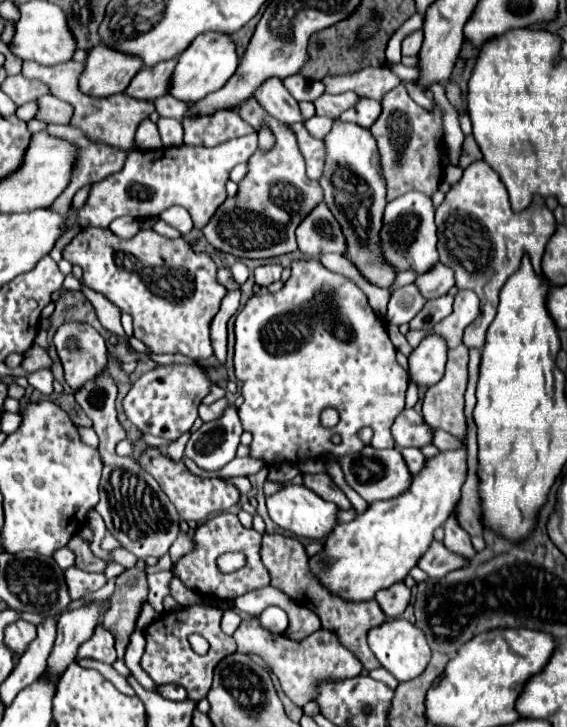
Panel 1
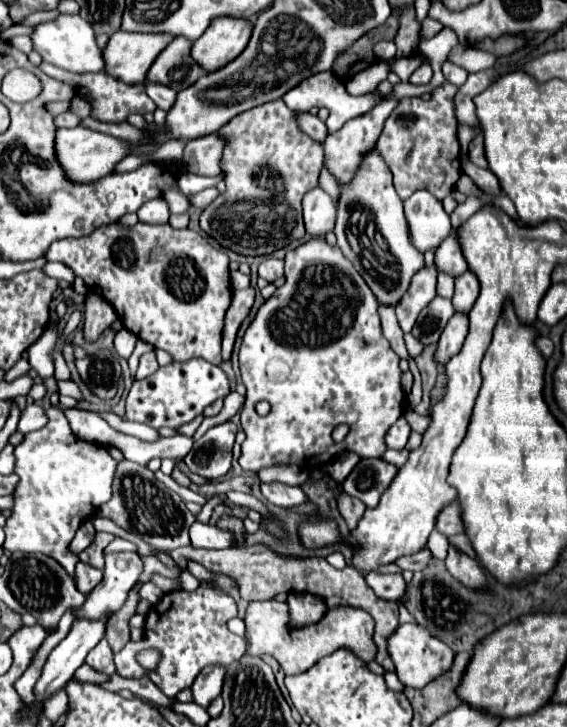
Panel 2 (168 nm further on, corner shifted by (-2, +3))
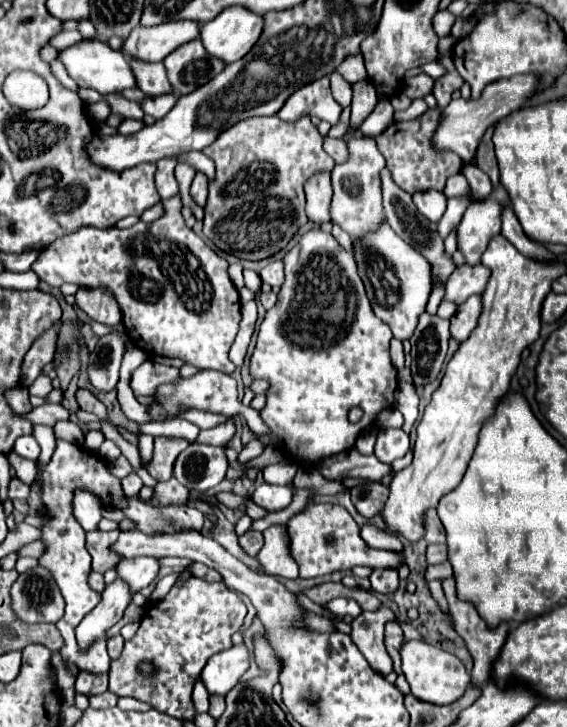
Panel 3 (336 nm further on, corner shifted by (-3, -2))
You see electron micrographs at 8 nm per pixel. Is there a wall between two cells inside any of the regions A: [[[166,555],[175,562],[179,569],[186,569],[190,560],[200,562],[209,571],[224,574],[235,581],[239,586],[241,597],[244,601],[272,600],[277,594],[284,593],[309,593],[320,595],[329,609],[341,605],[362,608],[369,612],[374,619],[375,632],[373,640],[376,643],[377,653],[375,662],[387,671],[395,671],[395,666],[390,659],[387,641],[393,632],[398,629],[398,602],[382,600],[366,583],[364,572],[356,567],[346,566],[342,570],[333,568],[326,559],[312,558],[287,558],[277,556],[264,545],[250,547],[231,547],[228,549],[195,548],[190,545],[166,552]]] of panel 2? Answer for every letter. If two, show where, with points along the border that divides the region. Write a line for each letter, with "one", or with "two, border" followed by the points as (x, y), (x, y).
A: one

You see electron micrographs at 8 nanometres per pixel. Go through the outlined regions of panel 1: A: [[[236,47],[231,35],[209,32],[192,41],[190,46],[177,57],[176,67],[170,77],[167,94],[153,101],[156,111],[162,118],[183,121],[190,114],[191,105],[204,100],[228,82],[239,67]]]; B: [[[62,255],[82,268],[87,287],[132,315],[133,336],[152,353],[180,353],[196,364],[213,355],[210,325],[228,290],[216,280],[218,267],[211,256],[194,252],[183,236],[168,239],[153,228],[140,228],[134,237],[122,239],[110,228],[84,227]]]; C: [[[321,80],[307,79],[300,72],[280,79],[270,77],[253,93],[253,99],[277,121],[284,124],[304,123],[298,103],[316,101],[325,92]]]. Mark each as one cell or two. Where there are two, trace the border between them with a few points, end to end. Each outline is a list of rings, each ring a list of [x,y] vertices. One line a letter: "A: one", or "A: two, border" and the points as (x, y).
A: two, border (166, 94), (186, 102), (190, 106)
B: one
C: two, border (283, 80), (285, 88), (298, 102)

